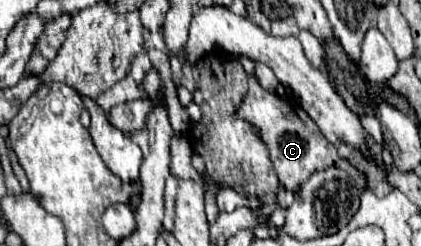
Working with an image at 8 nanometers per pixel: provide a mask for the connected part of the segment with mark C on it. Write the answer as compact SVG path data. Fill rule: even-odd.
M249 74L249 88L247 94L243 96L243 102L237 106L237 118L253 124L253 128L259 132L261 140L265 142L265 146L269 148L269 158L273 162L275 174L279 178L279 184L283 190L289 192L297 192L297 188L301 188L301 184L317 170L325 170L325 168L341 168L347 174L351 174L351 178L355 180L355 184L359 188L365 188L365 176L359 174L349 160L339 158L337 148L333 144L329 144L323 136L323 132L319 130L319 126L303 112L295 102L285 102L279 96L263 90L259 86L259 82L255 80L255 76Z

